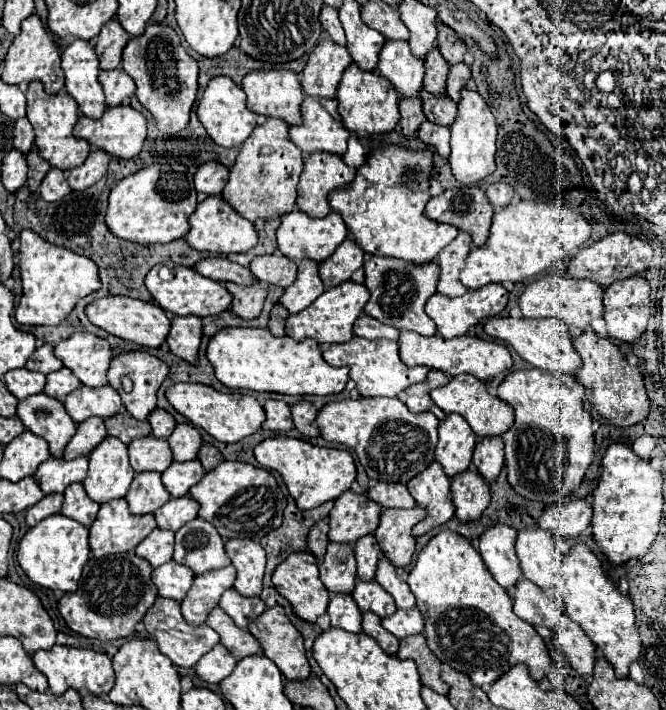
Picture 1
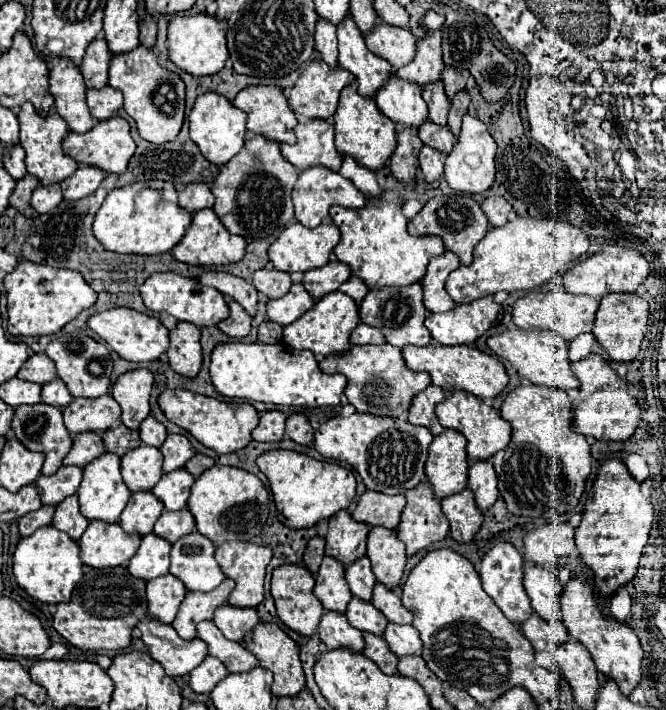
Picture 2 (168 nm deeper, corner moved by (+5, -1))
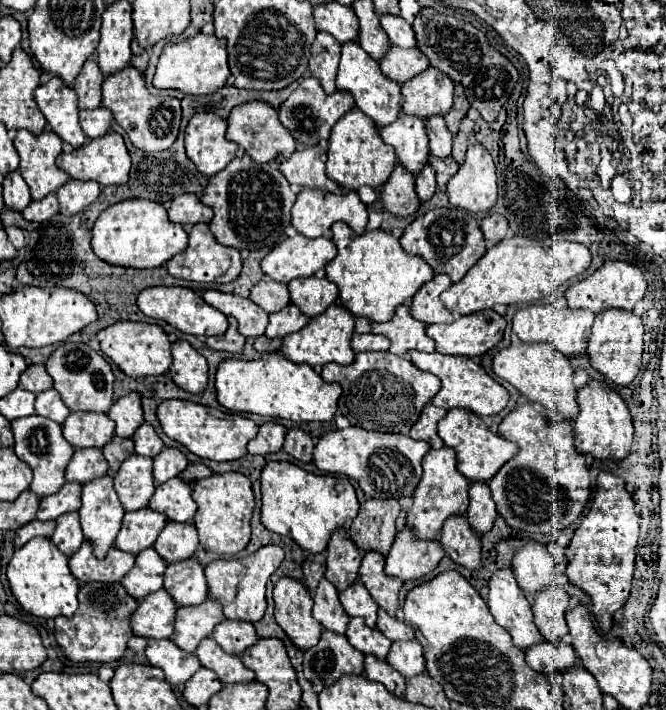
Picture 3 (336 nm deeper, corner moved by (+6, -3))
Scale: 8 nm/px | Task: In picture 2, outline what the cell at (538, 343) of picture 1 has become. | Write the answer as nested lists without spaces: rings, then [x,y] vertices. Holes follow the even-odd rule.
[[[512,328],[500,334],[494,334],[488,338],[488,348],[498,354],[500,358],[506,358],[520,376],[528,378],[532,384],[544,384],[550,388],[578,388],[578,380],[574,372],[570,370],[570,360],[568,360],[568,342],[556,332],[548,332],[542,328],[534,328],[532,332],[524,332],[522,328]]]

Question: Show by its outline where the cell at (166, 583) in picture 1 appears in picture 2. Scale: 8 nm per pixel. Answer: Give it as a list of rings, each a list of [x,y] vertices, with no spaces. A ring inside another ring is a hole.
[[[172,574],[158,576],[156,580],[146,582],[146,596],[148,596],[148,614],[158,618],[160,622],[172,622],[180,602],[186,596],[184,584],[176,580]]]

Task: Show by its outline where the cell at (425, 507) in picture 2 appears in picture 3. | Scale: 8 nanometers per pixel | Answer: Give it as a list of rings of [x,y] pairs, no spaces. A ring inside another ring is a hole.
[[[399,528],[389,556],[385,558],[385,574],[411,582],[427,576],[439,560],[445,556],[443,546],[437,540],[417,540],[411,530]]]

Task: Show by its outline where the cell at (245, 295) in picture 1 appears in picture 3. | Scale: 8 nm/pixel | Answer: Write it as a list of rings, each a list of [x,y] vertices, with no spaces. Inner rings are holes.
[[[229,318],[229,328],[227,328],[227,332],[225,332],[223,336],[207,338],[207,348],[217,350],[217,352],[237,354],[237,356],[243,354],[243,344],[245,344],[245,338],[239,336],[239,332],[237,332],[237,322],[235,322],[233,318]]]

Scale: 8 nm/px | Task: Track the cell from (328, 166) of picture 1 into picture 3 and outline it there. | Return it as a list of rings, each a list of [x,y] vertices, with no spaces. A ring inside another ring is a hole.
[[[303,188],[291,208],[291,224],[297,228],[299,234],[305,238],[319,238],[329,232],[335,222],[345,222],[357,234],[365,232],[367,226],[367,206],[359,200],[357,192],[347,194],[331,194],[325,190],[307,190]]]

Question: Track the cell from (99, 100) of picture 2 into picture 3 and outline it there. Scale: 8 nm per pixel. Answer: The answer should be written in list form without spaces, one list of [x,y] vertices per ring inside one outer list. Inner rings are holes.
[[[95,108],[95,110],[81,110],[79,112],[79,124],[81,130],[89,140],[101,138],[109,132],[113,122],[113,114],[107,112],[107,108]]]

